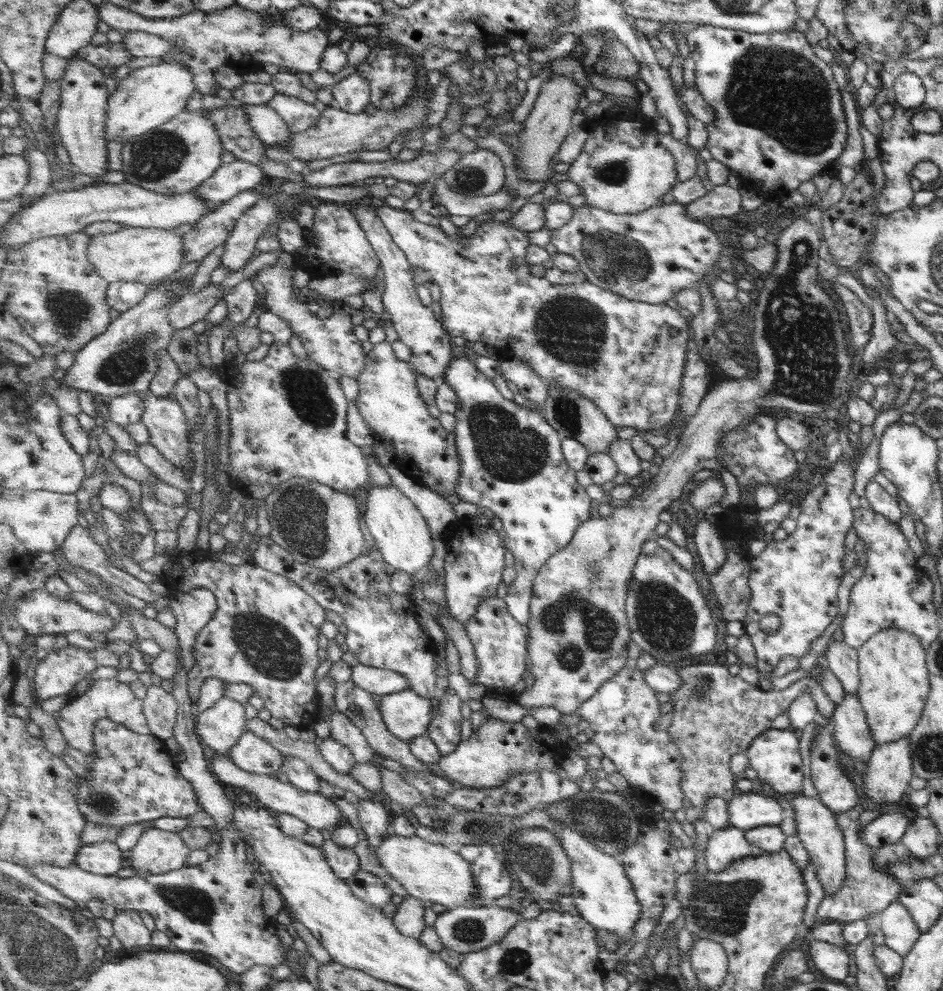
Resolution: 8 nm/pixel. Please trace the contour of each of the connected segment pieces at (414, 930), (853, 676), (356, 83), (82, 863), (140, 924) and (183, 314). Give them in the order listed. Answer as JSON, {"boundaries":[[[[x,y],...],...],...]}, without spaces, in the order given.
{"boundaries":[[[[408,894],[393,916],[398,928],[407,935],[421,939],[426,926],[426,907],[419,898]]],[[[843,640],[832,641],[825,651],[830,672],[840,680],[846,693],[858,696],[860,684],[857,650]]],[[[358,73],[348,76],[333,88],[335,100],[342,110],[353,114],[364,113],[373,106],[373,91],[370,82]]],[[[108,840],[93,845],[86,845],[80,849],[77,856],[77,865],[94,874],[114,875],[118,874],[124,866],[124,854],[122,848],[115,840]]],[[[119,911],[113,921],[115,936],[125,948],[137,948],[152,944],[152,930],[138,911]]],[[[223,283],[208,285],[200,292],[188,292],[178,300],[170,311],[172,325],[176,329],[192,328],[196,322],[208,318],[212,308],[218,304],[218,301],[230,292],[225,290]]]]}

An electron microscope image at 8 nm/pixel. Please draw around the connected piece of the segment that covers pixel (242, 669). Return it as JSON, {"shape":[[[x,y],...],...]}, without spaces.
{"shape":[[[195,552],[173,558],[173,562],[166,568],[164,578],[172,593],[208,588],[216,594],[219,603],[218,612],[200,632],[193,650],[196,662],[189,673],[188,687],[196,703],[200,700],[208,678],[218,677],[228,683],[251,684],[265,702],[265,708],[287,725],[295,727],[314,722],[314,716],[321,712],[324,705],[319,683],[316,682],[316,672],[321,664],[318,652],[322,626],[328,622],[326,608],[316,598],[300,587],[298,582],[265,570],[251,561],[242,566],[230,566],[228,562],[219,562],[213,557],[200,558],[200,554]]]}

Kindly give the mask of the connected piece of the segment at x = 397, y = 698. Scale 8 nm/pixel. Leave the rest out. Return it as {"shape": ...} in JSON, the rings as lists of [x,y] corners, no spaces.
{"shape":[[[412,689],[382,696],[381,711],[389,729],[408,742],[426,735],[436,716],[432,700]]]}

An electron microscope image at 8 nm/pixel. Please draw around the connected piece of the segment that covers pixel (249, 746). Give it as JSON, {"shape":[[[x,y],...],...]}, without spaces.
{"shape":[[[249,730],[231,750],[233,761],[244,770],[263,775],[276,775],[283,770],[287,755],[274,748],[267,739]]]}

